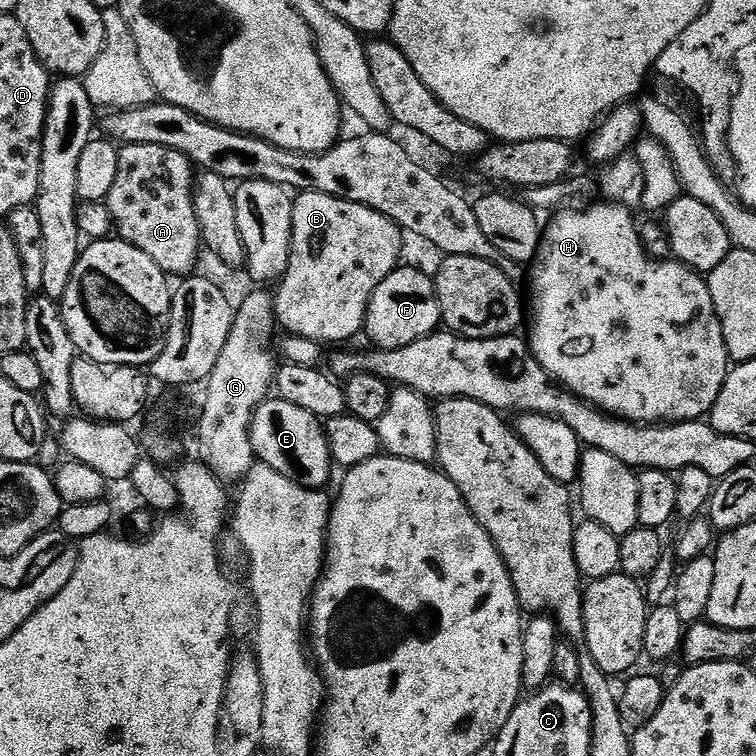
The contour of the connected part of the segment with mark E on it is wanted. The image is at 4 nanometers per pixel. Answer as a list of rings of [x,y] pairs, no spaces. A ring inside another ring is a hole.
[[[269,398],[259,404],[252,413],[250,442],[259,463],[270,466],[303,488],[323,489],[334,471],[330,446],[320,417],[285,400]]]

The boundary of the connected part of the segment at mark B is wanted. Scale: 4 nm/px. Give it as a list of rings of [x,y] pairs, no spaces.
[[[321,192],[299,193],[292,201],[292,245],[290,246],[288,269],[286,270],[284,279],[279,281],[278,287],[274,292],[277,325],[279,325],[285,333],[317,340],[322,346],[329,346],[328,344],[340,346],[343,345],[340,344],[343,340],[352,340],[356,335],[359,337],[364,330],[364,319],[368,313],[368,303],[374,294],[374,290],[378,290],[380,283],[401,263],[400,251],[404,248],[404,239],[406,239],[406,236],[402,229],[400,229],[390,218],[378,214],[378,210],[367,208],[361,204],[355,204],[349,200],[343,200],[337,196],[322,194]]]

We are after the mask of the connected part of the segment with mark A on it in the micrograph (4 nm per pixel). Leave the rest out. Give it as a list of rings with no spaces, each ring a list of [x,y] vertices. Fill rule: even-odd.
[[[149,144],[123,145],[119,149],[117,178],[114,181],[114,186],[110,189],[106,203],[112,215],[112,223],[115,231],[118,233],[119,239],[125,240],[128,244],[132,244],[138,250],[142,250],[142,254],[150,254],[153,262],[169,277],[184,278],[197,271],[196,263],[200,260],[200,252],[202,253],[202,241],[200,238],[198,214],[196,213],[196,198],[194,195],[194,165],[192,161],[186,158],[186,154],[182,154],[178,150],[170,150],[166,146],[150,146]]]

